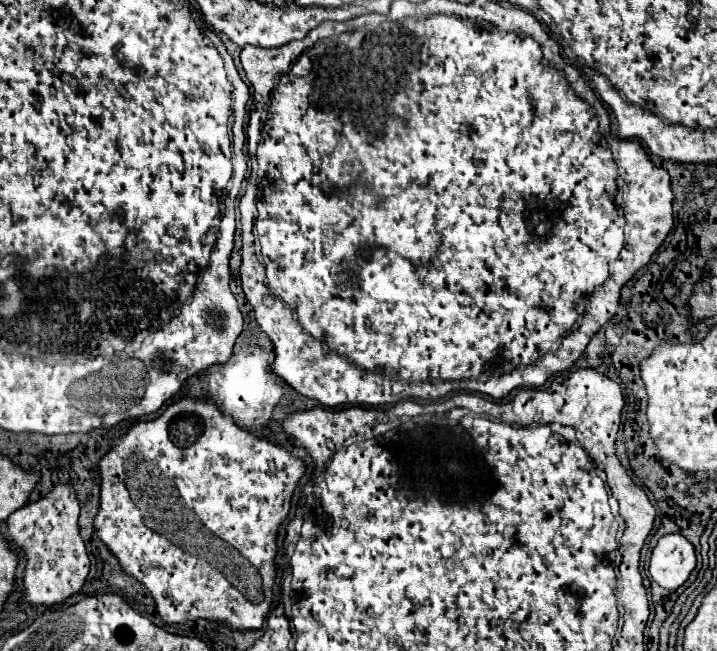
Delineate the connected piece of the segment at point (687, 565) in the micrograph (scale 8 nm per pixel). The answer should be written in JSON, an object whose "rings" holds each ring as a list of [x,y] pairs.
{"rings":[[[666,534],[658,540],[650,558],[650,576],[666,590],[680,588],[696,568],[694,546],[682,534]]]}

